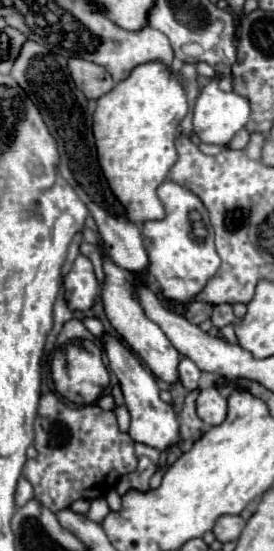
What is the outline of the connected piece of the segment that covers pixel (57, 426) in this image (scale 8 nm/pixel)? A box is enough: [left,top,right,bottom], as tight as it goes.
[22,393,138,513]

